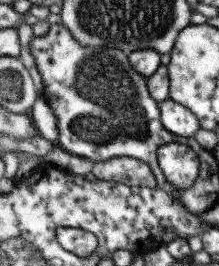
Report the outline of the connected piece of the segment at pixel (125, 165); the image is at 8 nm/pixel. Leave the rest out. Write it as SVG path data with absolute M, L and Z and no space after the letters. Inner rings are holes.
M129 156L95 163L91 172L97 180L116 181L120 184L148 188L157 186L157 180L150 165Z

